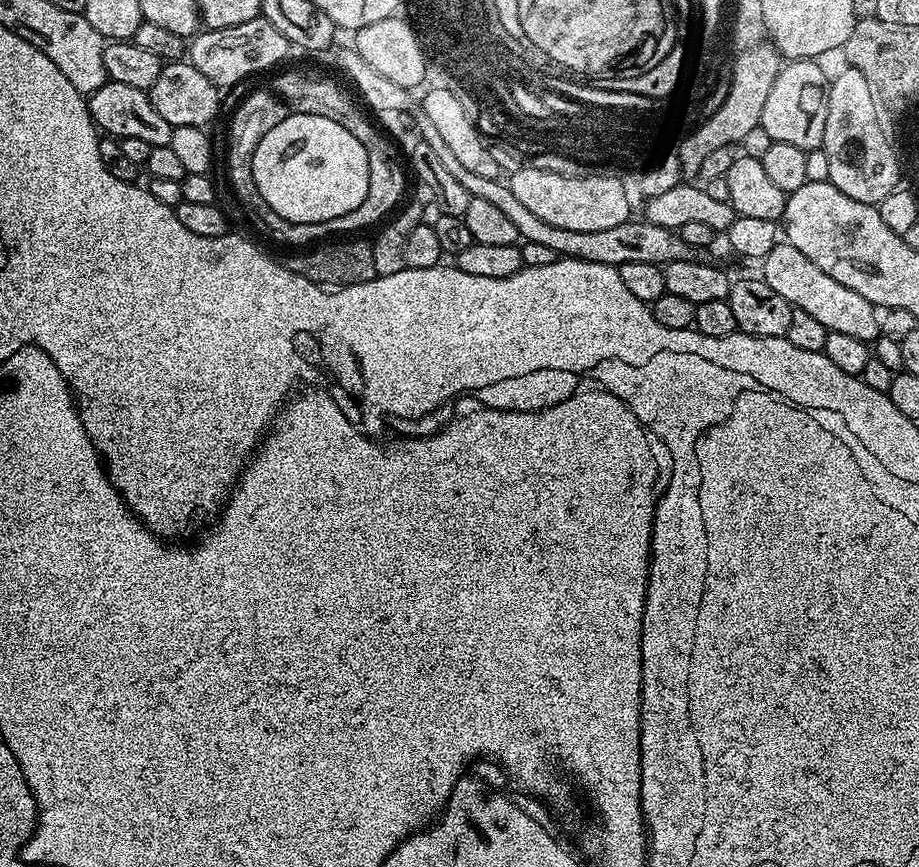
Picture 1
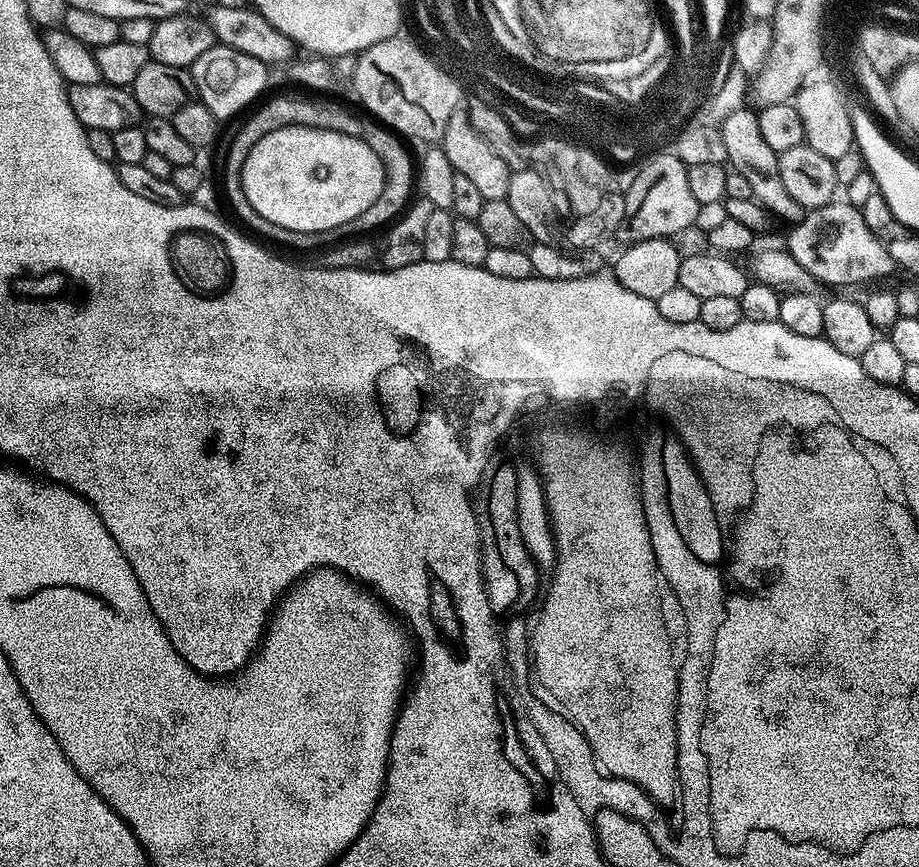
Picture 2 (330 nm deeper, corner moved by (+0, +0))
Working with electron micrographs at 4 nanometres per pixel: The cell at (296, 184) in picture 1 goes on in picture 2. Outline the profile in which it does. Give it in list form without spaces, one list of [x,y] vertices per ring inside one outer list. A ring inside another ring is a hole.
[[[290,125],[266,134],[258,146],[250,150],[242,166],[242,186],[250,206],[254,206],[266,222],[286,226],[286,230],[295,232],[325,232],[358,218],[358,214],[366,214],[366,210],[378,202],[384,189],[384,167],[382,158],[378,158],[378,154],[357,136]]]

